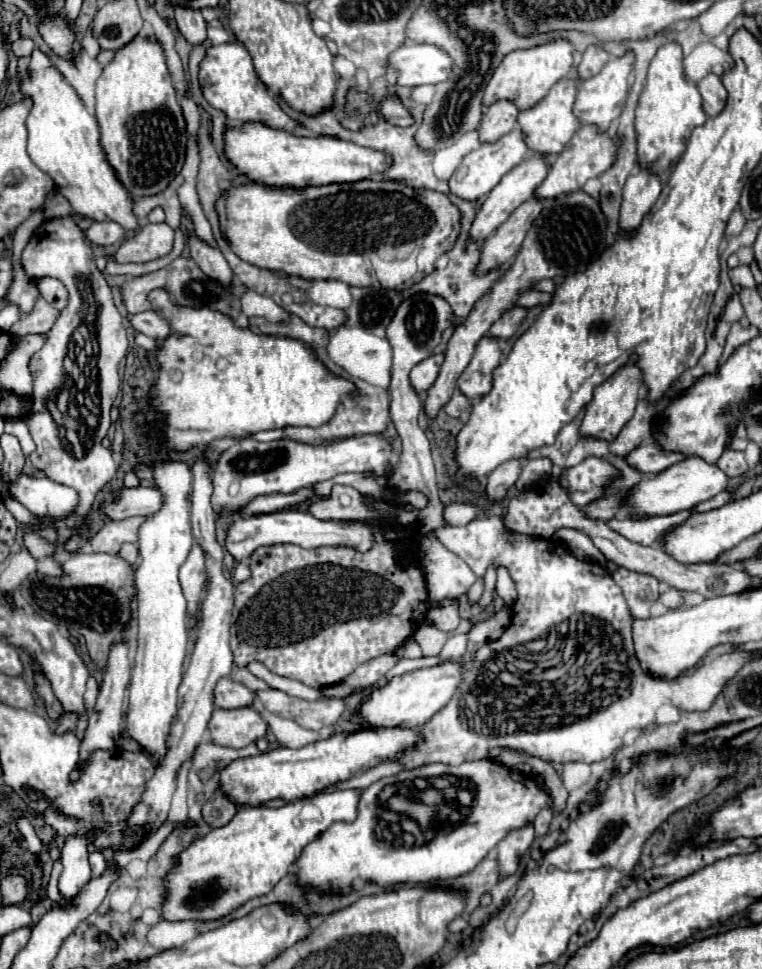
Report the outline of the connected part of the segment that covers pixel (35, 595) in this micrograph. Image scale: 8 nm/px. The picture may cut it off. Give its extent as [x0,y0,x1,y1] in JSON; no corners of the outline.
[20,553,134,665]

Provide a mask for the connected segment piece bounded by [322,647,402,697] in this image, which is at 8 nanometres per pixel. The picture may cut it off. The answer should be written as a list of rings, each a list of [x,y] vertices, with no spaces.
[[[402,647],[396,649],[394,653],[390,655],[382,655],[382,657],[376,657],[364,665],[360,665],[352,675],[348,675],[342,683],[338,685],[330,685],[326,689],[322,689],[322,693],[326,697],[348,697],[352,691],[360,689],[360,687],[374,687],[388,669],[392,669],[398,659],[402,655]]]

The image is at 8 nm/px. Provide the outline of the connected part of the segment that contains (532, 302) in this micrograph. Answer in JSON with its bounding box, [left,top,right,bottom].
[516,289,552,309]

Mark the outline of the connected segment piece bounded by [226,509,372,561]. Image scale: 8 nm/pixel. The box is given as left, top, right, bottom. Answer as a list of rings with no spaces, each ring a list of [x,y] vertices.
[[[284,509],[284,511],[274,511],[274,513],[240,517],[230,525],[228,537],[226,537],[226,549],[236,561],[248,559],[262,545],[276,545],[276,543],[294,543],[304,549],[314,549],[320,545],[350,545],[350,547],[356,547],[358,551],[364,553],[372,545],[372,531],[362,523],[348,521],[346,525],[340,525],[336,521],[314,519],[306,511]]]

